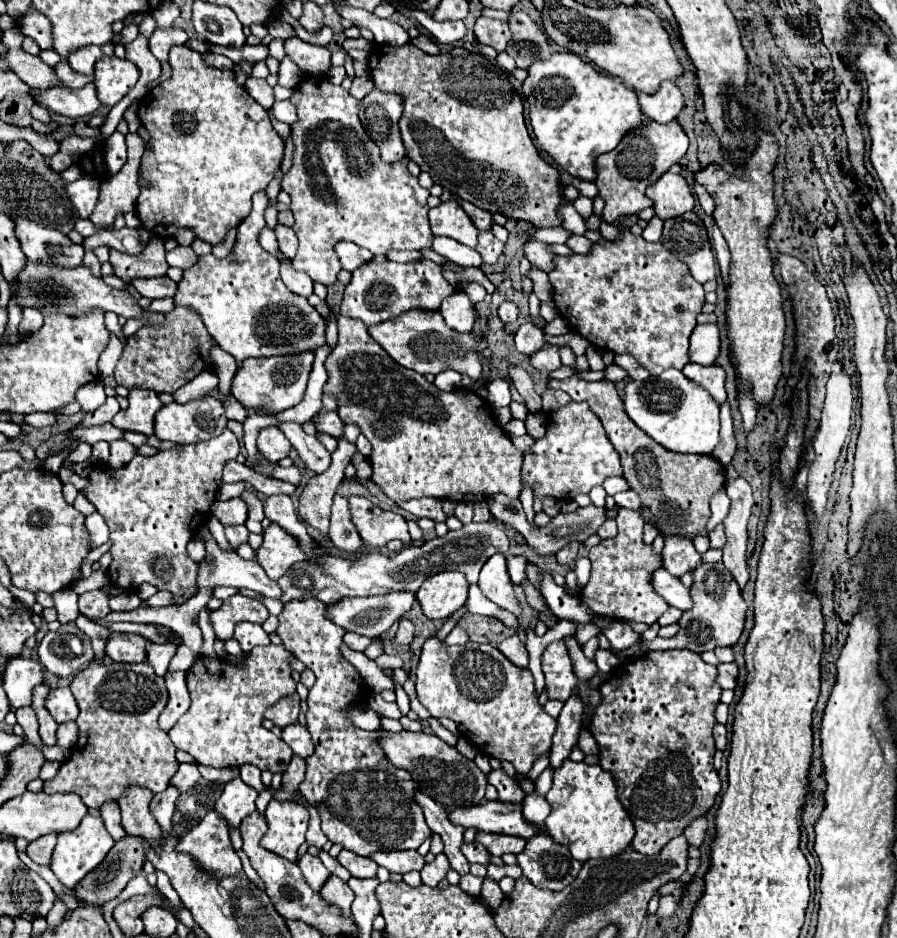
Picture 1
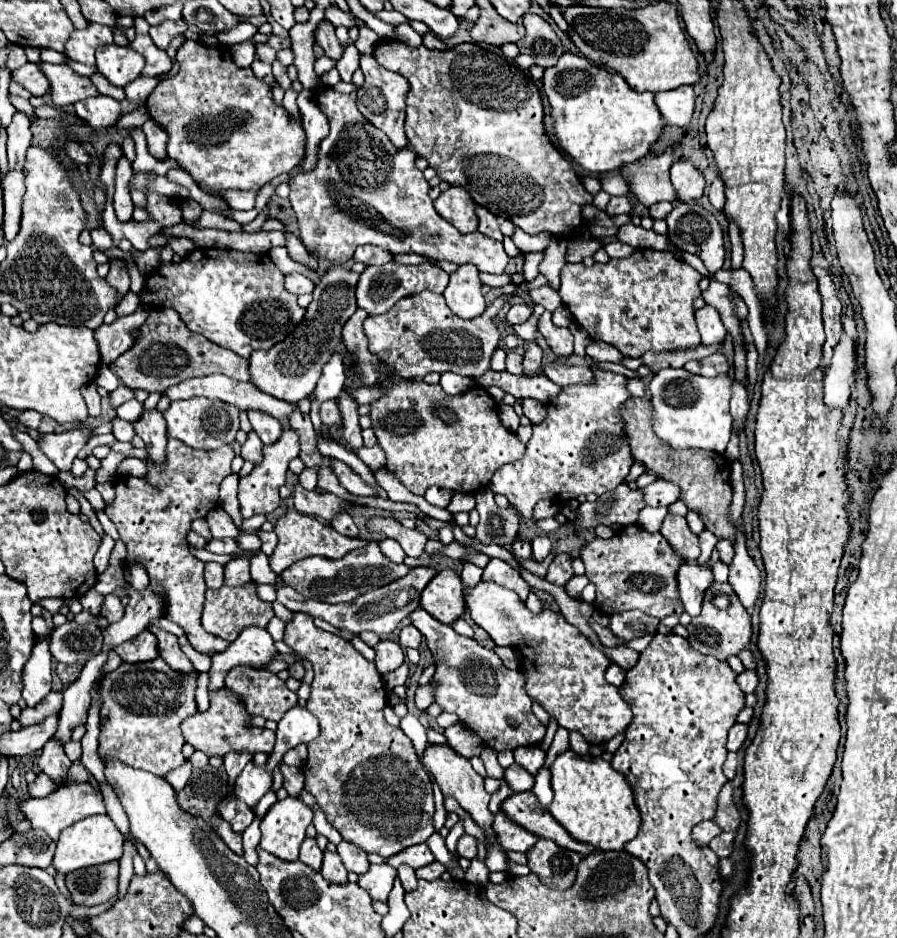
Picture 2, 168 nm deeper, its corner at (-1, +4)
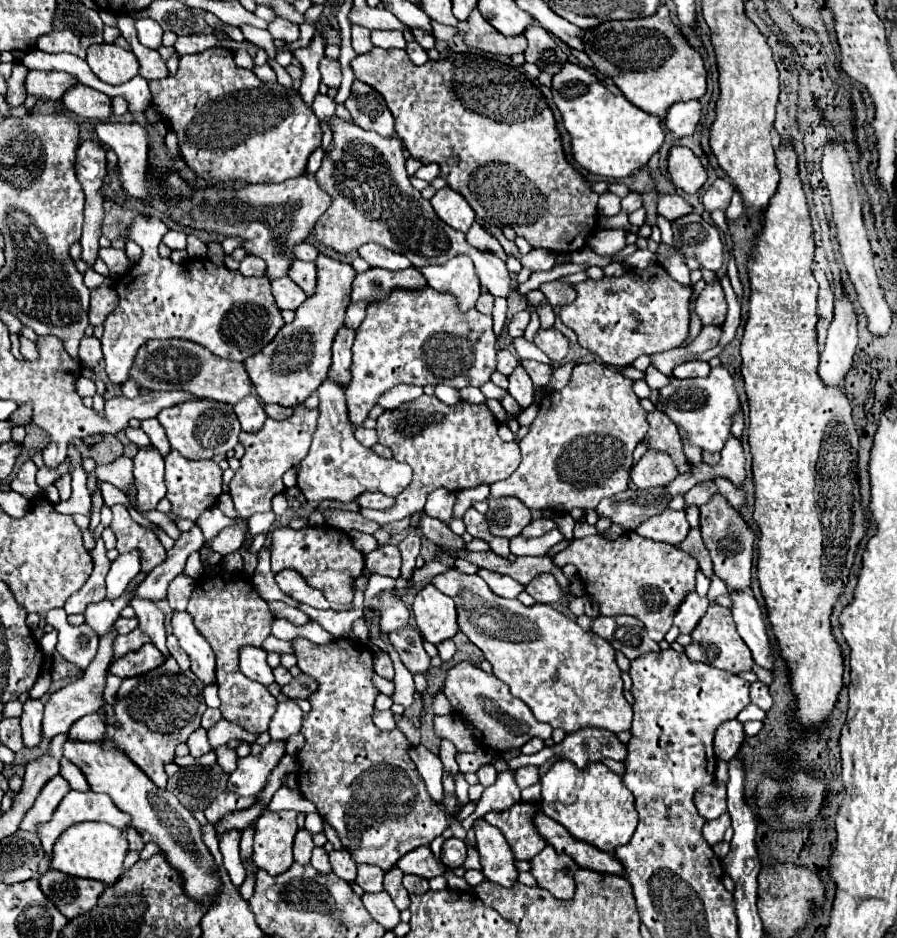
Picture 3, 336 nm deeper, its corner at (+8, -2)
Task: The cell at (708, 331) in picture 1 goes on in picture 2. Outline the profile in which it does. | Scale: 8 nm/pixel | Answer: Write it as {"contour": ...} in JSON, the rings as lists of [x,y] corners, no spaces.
{"contour":[[[705,305],[703,309],[695,311],[695,319],[697,319],[697,329],[699,329],[703,345],[715,345],[715,343],[725,341],[727,331],[721,323],[721,317],[719,317],[717,309]]]}

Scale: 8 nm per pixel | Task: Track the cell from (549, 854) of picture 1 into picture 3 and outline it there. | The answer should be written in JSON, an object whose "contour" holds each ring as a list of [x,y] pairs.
{"contour":[[[546,845],[530,863],[538,887],[550,891],[556,899],[570,899],[574,895],[574,873],[578,871],[578,865],[572,857],[560,855],[552,845]]]}

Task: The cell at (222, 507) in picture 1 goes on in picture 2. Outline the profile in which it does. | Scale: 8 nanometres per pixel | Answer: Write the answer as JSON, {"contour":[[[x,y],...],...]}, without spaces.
{"contour":[[[285,427],[281,439],[273,445],[265,445],[263,447],[263,463],[255,465],[255,469],[247,475],[239,479],[239,511],[243,515],[243,519],[249,519],[253,515],[265,515],[271,513],[277,505],[279,505],[279,487],[283,487],[285,483],[285,473],[289,467],[289,461],[295,459],[299,455],[299,439],[293,433],[291,427]]]}

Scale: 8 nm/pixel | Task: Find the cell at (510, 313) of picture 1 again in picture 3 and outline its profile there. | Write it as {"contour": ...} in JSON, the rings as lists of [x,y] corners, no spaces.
{"contour":[[[520,311],[518,315],[514,315],[514,319],[510,321],[508,325],[508,333],[512,339],[516,337],[522,337],[524,331],[526,331],[526,325],[530,323],[530,311]]]}

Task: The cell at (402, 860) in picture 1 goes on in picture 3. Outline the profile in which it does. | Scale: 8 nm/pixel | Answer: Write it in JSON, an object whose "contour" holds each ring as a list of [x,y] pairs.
{"contour":[[[418,847],[412,853],[406,853],[398,863],[398,869],[402,869],[404,873],[412,873],[424,879],[432,879],[438,875],[444,875],[444,865],[432,855],[430,847]]]}

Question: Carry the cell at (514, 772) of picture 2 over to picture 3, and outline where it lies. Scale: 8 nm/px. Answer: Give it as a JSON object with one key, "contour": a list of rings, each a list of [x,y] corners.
{"contour":[[[522,767],[518,771],[514,771],[516,783],[520,789],[526,789],[530,785],[536,785],[540,781],[540,769],[538,767]]]}

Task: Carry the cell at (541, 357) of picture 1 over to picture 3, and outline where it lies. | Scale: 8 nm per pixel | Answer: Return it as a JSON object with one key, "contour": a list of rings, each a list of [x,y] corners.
{"contour":[[[554,327],[550,329],[540,329],[534,337],[534,343],[538,349],[542,349],[554,363],[564,361],[568,353],[568,339]]]}

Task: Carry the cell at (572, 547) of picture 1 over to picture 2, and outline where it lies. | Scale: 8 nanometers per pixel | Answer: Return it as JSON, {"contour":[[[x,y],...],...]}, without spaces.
{"contour":[[[569,553],[555,555],[555,559],[549,565],[549,571],[547,571],[547,577],[545,579],[549,583],[553,583],[553,585],[565,585],[573,577],[571,563],[573,563],[573,557]]]}

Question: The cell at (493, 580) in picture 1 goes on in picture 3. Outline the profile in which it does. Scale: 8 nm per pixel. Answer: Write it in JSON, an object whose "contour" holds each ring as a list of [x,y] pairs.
{"contour":[[[480,569],[478,575],[488,583],[488,587],[490,587],[498,597],[504,597],[504,599],[516,599],[516,597],[524,591],[524,585],[518,583],[516,579],[508,577],[508,575],[500,575],[500,573],[486,571],[486,569]]]}

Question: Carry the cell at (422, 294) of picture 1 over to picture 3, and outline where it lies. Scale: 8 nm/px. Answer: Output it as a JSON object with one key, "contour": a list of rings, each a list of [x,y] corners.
{"contour":[[[408,267],[402,271],[388,269],[368,269],[366,273],[358,273],[352,283],[352,301],[366,299],[368,303],[386,299],[392,289],[422,289],[426,287],[426,279],[416,267]]]}

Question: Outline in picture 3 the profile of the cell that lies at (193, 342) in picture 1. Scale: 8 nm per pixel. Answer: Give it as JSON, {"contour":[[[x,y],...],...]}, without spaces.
{"contour":[[[166,339],[166,341],[148,341],[138,349],[132,367],[132,379],[150,391],[186,391],[202,399],[214,399],[224,403],[238,403],[242,397],[250,395],[252,383],[244,369],[244,363],[226,361],[212,355],[202,345],[184,339]]]}

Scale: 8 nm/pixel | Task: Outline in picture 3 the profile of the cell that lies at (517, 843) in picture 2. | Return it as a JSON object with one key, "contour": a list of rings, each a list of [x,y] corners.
{"contour":[[[520,801],[506,811],[486,813],[484,821],[498,827],[502,835],[510,835],[510,847],[514,855],[524,861],[530,861],[548,845],[534,825],[534,813],[538,811],[540,809],[534,803]]]}

